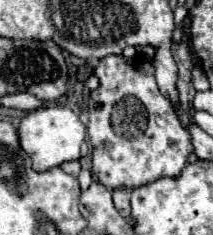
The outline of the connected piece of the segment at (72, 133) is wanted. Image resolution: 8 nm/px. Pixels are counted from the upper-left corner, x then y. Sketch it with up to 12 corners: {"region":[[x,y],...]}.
{"region":[[71,108],[29,112],[17,126],[37,172],[81,158],[87,128]]}

